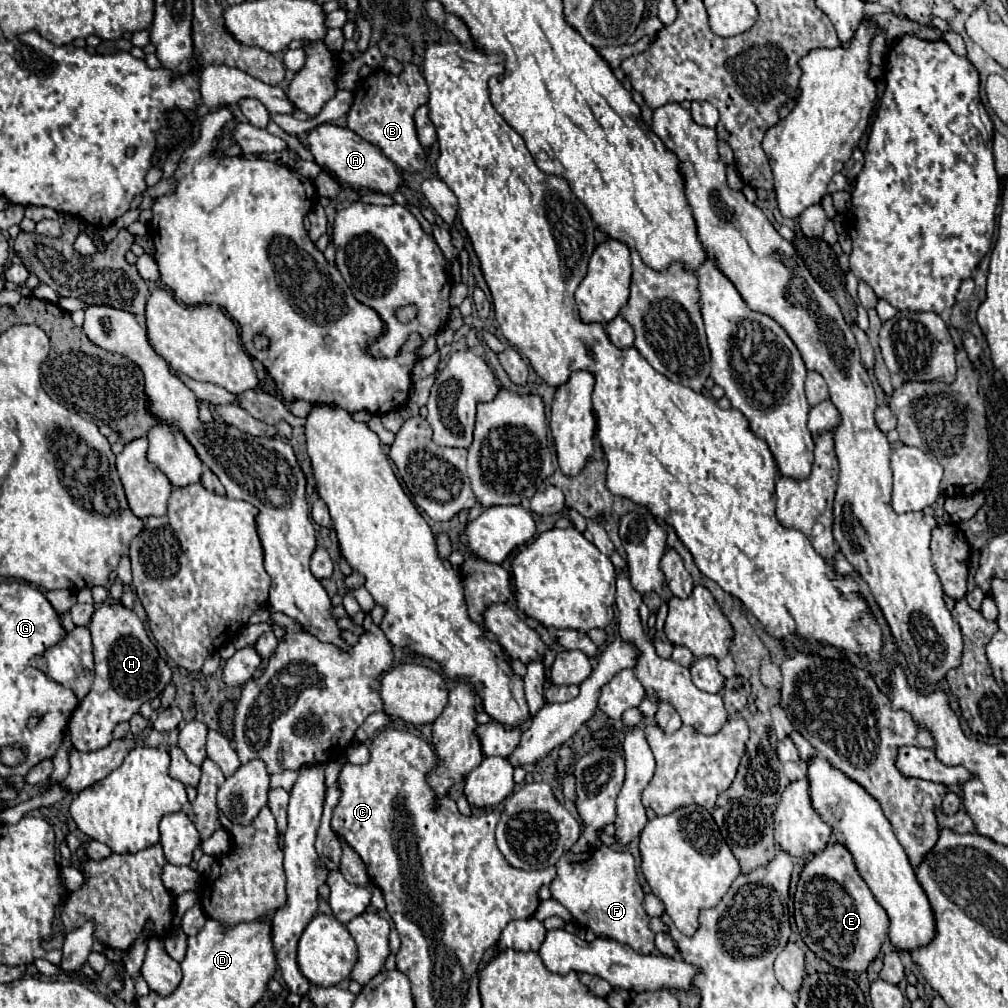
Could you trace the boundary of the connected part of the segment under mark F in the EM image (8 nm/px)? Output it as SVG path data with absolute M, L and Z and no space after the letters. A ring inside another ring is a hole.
M607 846L581 854L563 854L559 858L557 876L549 884L551 896L561 902L573 918L595 932L595 936L613 938L639 950L639 954L651 954L655 950L655 934L649 930L649 916L643 908L643 890L637 882L635 860L629 852L615 852Z

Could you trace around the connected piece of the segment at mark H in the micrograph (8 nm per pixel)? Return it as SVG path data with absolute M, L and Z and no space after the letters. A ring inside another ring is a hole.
M101 602L89 622L95 654L95 682L71 716L71 742L79 752L95 752L109 746L111 732L119 722L139 712L143 702L151 702L171 680L167 662L149 640L139 616L121 602Z

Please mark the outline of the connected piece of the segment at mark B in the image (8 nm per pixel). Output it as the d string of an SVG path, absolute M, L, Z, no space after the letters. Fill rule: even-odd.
M407 64L403 74L399 76L391 76L387 72L375 72L373 76L367 76L363 78L355 90L355 100L353 100L353 106L347 114L347 128L353 130L355 134L359 134L363 140L371 142L373 146L377 146L395 166L399 172L419 172L425 168L425 150L417 138L417 132L415 132L415 122L413 122L413 112L421 106L421 104L427 104L427 98L429 98L429 92L427 92L427 82L423 78L423 74L419 72L417 66L413 64Z

